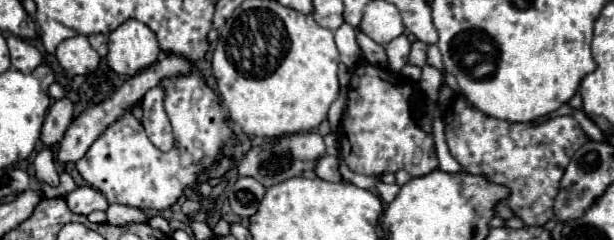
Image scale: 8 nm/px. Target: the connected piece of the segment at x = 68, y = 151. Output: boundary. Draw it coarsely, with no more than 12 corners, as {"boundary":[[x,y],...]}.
{"boundary":[[165,56],[109,98],[87,106],[61,140],[57,160],[77,162],[91,144],[165,78],[191,62]]}

